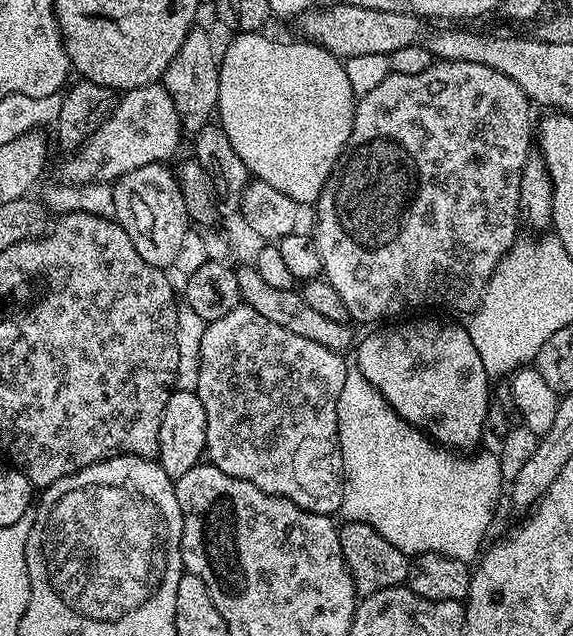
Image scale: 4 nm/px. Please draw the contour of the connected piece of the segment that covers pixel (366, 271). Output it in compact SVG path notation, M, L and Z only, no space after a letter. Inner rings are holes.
M443 60L443 61L440 61L440 62L434 62L434 63L432 63L432 64L430 64L430 65L429 65L429 67L428 67L428 68L424 68L424 69L423 69L423 71L422 71L422 72L420 72L420 73L419 73L419 74L399 74L399 73L398 73L398 72L394 72L394 71L390 71L390 73L389 73L389 76L388 76L388 77L387 77L387 78L383 78L383 82L379 82L379 86L375 86L375 90L371 90L371 91L370 91L370 92L369 92L369 93L368 93L368 94L366 94L366 95L365 95L365 96L363 96L363 97L360 97L360 99L358 99L358 100L357 100L357 101L356 101L356 104L355 104L355 107L354 107L354 110L353 110L353 125L352 125L352 126L351 126L351 134L350 134L350 135L349 135L349 140L348 140L348 142L347 142L347 143L346 143L346 144L345 144L345 148L344 148L344 149L343 149L343 150L342 150L342 151L341 151L341 157L340 157L340 158L338 158L338 159L337 159L337 165L335 165L335 167L334 167L334 168L333 168L333 173L332 173L332 174L330 174L330 175L329 175L329 176L328 176L328 178L327 178L327 179L326 179L326 180L325 180L325 185L324 185L324 186L323 186L323 190L322 190L322 191L321 191L321 196L320 196L320 197L319 197L319 198L318 198L318 199L317 199L317 200L316 200L316 202L315 202L315 209L316 209L316 208L317 208L317 225L315 225L315 226L314 226L314 228L313 228L313 229L311 229L311 235L312 235L312 237L313 237L313 240L314 240L314 241L315 241L315 242L316 242L316 243L317 243L317 249L318 249L318 250L319 250L319 258L320 258L320 259L321 259L321 266L322 266L322 269L323 269L323 276L324 276L324 279L327 279L327 280L329 280L329 281L330 281L330 282L331 282L331 286L335 286L335 290L336 290L336 291L337 291L337 293L339 293L339 298L343 298L343 306L347 306L347 310L348 310L348 311L349 311L349 320L350 320L350 321L353 321L353 322L355 322L355 320L362 320L362 322L363 322L363 323L365 323L365 324L373 324L373 323L374 323L374 324L373 324L373 325L376 325L376 324L377 324L377 323L378 323L378 322L385 322L385 321L388 321L388 320L389 320L389 319L390 319L390 318L401 318L401 317L404 317L404 316L405 316L405 315L406 315L406 314L409 314L409 313L405 313L405 314L404 314L404 312L409 312L409 311L411 311L411 310L412 310L412 308L446 308L446 310L447 310L447 311L449 311L449 312L465 312L465 313L464 313L464 314L469 314L469 313L472 313L472 312L473 312L473 311L474 311L474 309L476 309L476 307L477 307L477 305L478 305L478 304L480 304L480 303L481 303L481 296L482 296L482 295L483 295L483 294L484 294L484 293L485 293L485 283L487 283L487 282L488 282L488 281L489 281L489 279L490 279L490 278L491 278L491 274L492 274L492 273L493 273L493 272L494 272L494 270L496 270L496 269L497 269L497 263L498 263L498 262L499 262L499 261L500 261L500 260L501 260L501 259L502 259L502 258L504 258L504 256L505 256L505 255L506 255L506 254L508 254L508 253L509 253L509 249L510 249L510 248L512 248L512 247L513 247L513 245L514 245L514 243L515 243L515 241L516 241L516 240L517 240L517 239L518 239L518 236L519 236L519 233L517 233L517 224L518 224L518 225L519 225L519 209L520 209L520 206L521 206L521 195L520 195L520 194L519 194L519 186L520 186L520 185L521 185L521 182L520 182L520 176L521 176L521 171L522 171L522 170L523 170L523 169L524 169L524 164L525 164L525 162L526 162L526 161L527 161L527 159L528 159L528 158L529 158L529 155L530 155L530 153L531 153L531 147L529 147L529 108L530 108L530 109L531 109L531 101L530 101L530 100L529 100L529 99L527 99L527 98L526 98L526 97L525 97L525 95L524 95L524 94L523 94L523 90L522 90L522 89L521 89L521 88L520 88L520 86L519 86L519 85L518 85L518 84L516 84L516 83L515 83L515 82L511 82L511 78L507 78L507 74L503 74L503 73L502 73L502 72L500 72L500 71L499 71L499 70L495 70L495 69L494 69L494 68L491 68L491 67L489 67L489 66L485 66L485 65L483 65L483 64L480 64L480 63L479 63L479 62L471 62L471 61L463 61L463 60ZM405 106L407 106L407 108L409 108L409 106L421 106L421 108L423 108L423 110L405 110ZM441 124L443 124L443 156L433 156L433 162L431 162L431 156L423 156L423 154L419 154L419 150L417 150L417 148L419 148L419 146L415 146L415 144L419 144L419 142L423 142L423 140L435 140L435 138L439 138L439 140L441 140L441 136L429 136L429 134L431 134L431 132L435 132L435 130L437 130L437 128L439 128L439 130L441 130ZM453 126L455 126L455 132L457 132L457 134L455 134L455 136L453 136L453 134L449 134L449 132L451 132L451 128L453 128Z

